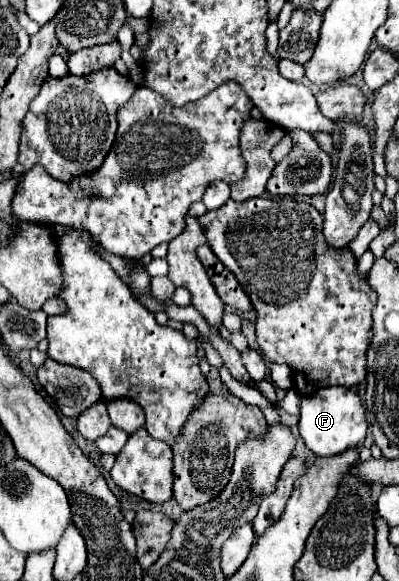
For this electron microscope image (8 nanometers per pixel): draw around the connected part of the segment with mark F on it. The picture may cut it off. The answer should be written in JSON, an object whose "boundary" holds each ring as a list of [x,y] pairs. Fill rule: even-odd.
{"boundary":[[[325,386],[321,390],[315,390],[309,396],[303,396],[299,432],[307,448],[315,456],[335,456],[349,448],[357,448],[367,434],[365,408],[361,404],[361,398],[357,396],[357,392],[345,386]]]}

